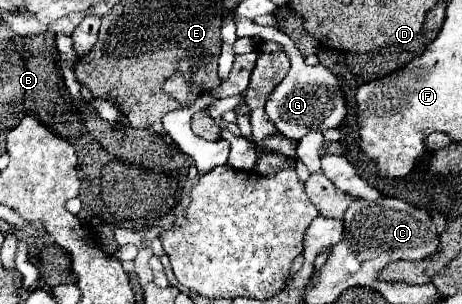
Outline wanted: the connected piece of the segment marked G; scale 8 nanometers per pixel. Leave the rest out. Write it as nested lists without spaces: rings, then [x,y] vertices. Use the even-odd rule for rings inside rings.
[[[285,35],[285,45],[283,51],[287,53],[291,61],[291,69],[287,77],[271,91],[267,103],[265,103],[265,113],[267,119],[275,125],[275,129],[291,139],[301,139],[309,131],[327,131],[331,127],[337,127],[345,119],[345,99],[343,91],[339,87],[339,79],[323,65],[307,65],[295,47],[293,39]]]

